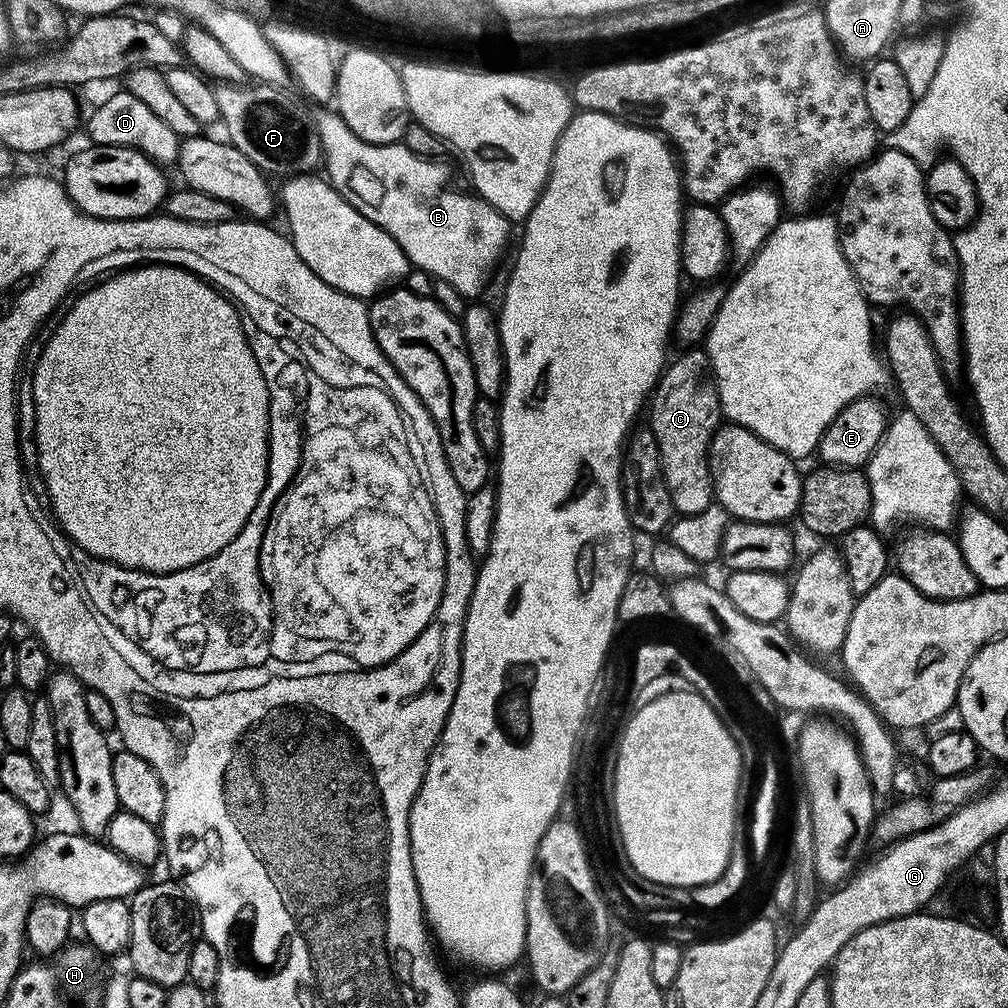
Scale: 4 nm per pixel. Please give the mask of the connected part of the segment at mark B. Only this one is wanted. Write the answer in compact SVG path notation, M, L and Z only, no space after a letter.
M320 110L315 113L316 129L318 130L318 138L320 139L320 151L322 153L322 166L326 173L326 179L329 184L335 188L346 202L350 202L350 206L354 206L354 210L358 210L366 218L370 218L370 222L374 222L382 230L386 230L386 234L390 234L394 238L394 242L398 242L398 246L402 246L402 250L408 256L409 265L420 268L423 272L428 272L436 280L442 282L450 282L450 286L454 286L454 290L458 290L458 294L462 294L465 298L476 298L480 291L488 284L488 279L492 276L492 271L496 268L496 263L500 260L500 255L504 252L504 247L508 244L508 228L510 222L498 211L494 206L490 206L486 201L480 199L475 194L467 196L464 192L455 192L454 189L448 188L448 172L442 165L436 164L435 159L425 158L411 152L403 142L394 144L371 144L362 138L358 138L358 134L354 134L354 130L350 130L350 126L346 126L346 122L341 118L339 111L324 112L328 110Z

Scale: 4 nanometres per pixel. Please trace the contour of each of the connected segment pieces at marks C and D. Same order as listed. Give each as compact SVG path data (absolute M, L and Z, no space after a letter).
M690 348L684 352L661 373L660 381L650 398L648 426L655 434L671 501L679 515L689 516L701 513L713 503L714 483L710 472L709 450L724 415L707 351Z
M126 90L114 93L105 104L97 106L96 113L88 120L88 136L92 144L136 148L161 166L175 165L181 142L181 137L176 136L174 130L154 114L154 110L150 110L146 102L138 102L138 98Z

